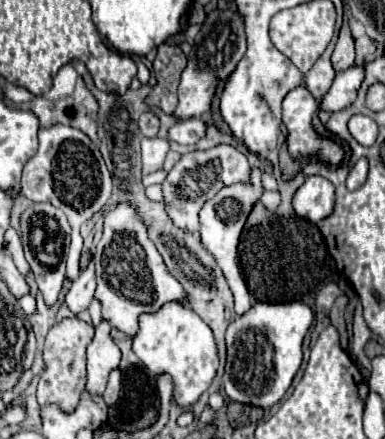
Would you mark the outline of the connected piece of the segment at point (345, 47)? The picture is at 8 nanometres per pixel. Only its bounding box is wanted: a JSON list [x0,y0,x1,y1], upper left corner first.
[332,25,354,73]

